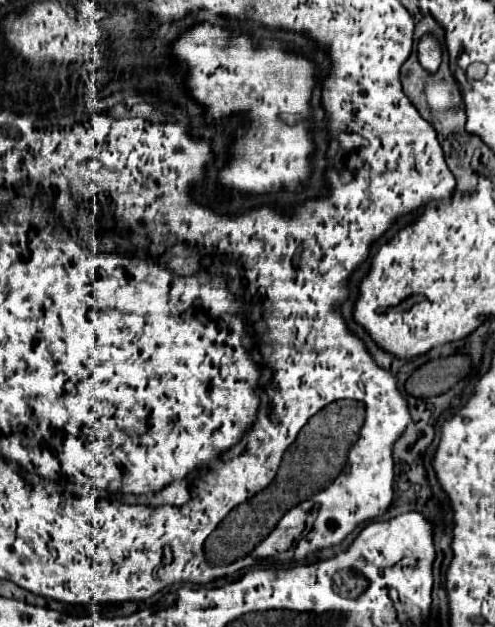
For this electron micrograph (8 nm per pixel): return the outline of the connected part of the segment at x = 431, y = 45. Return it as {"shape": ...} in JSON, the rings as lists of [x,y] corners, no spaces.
{"shape":[[[427,33],[419,39],[417,43],[417,59],[421,63],[421,67],[429,73],[435,73],[439,69],[441,63],[441,55],[443,55],[443,47],[441,43],[435,39],[435,35]]]}

